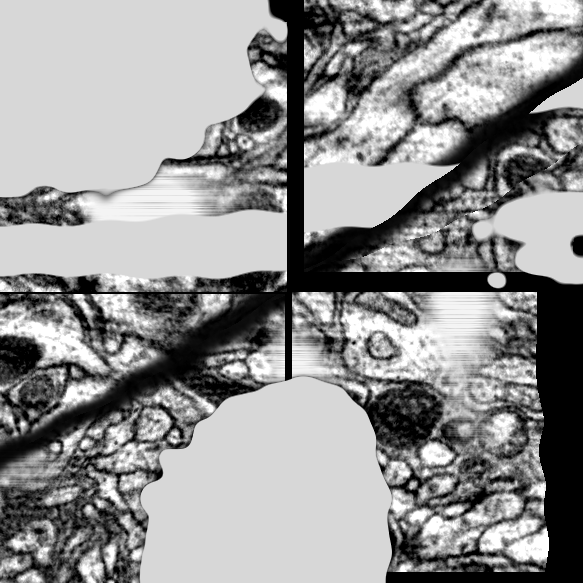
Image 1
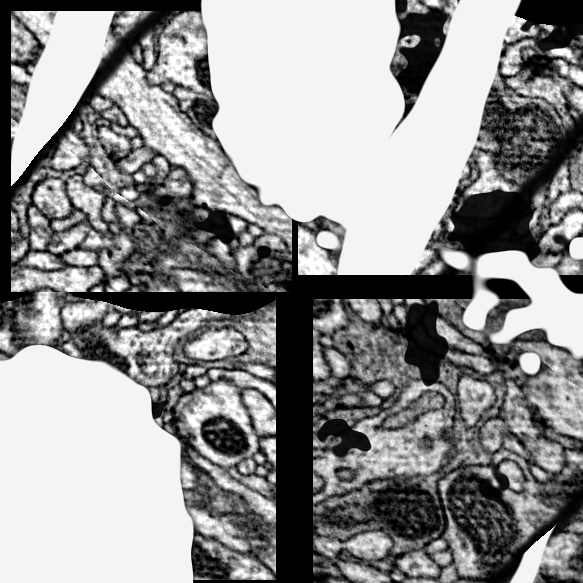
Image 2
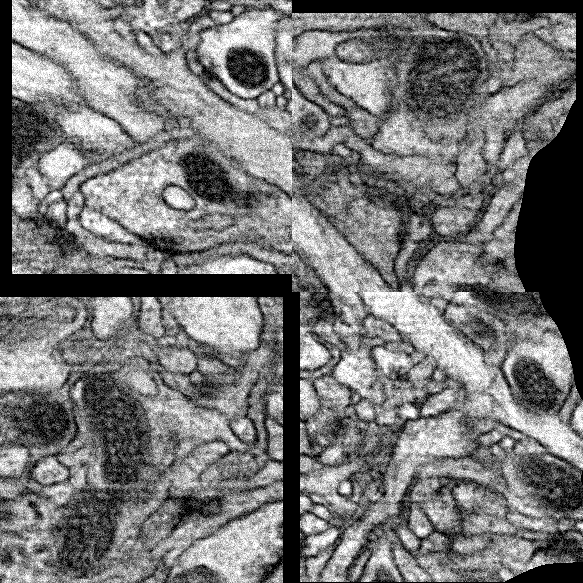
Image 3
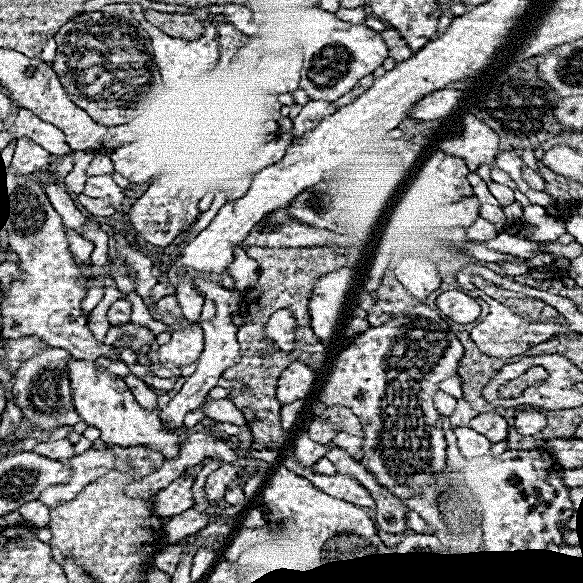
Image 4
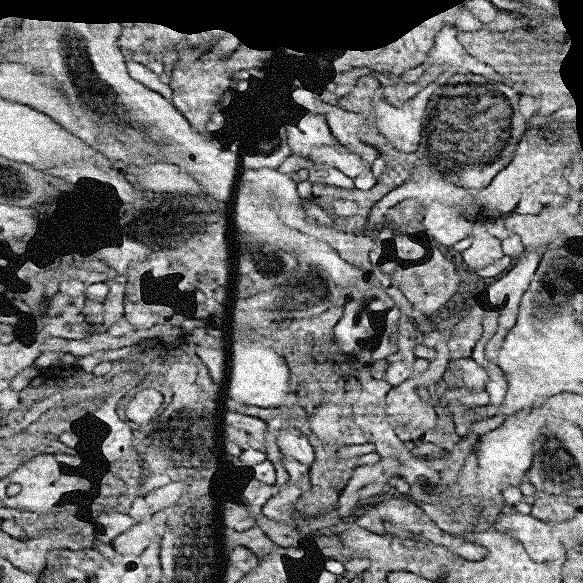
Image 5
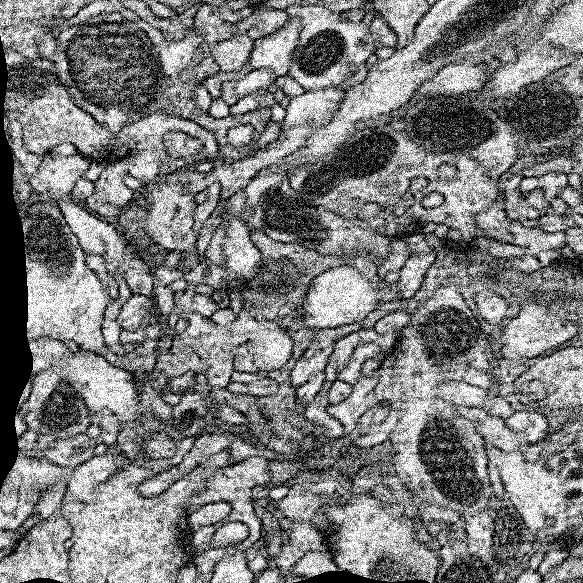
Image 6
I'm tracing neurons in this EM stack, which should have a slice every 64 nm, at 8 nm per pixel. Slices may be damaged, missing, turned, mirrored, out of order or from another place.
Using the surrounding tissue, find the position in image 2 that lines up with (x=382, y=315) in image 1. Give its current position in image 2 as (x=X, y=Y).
(x=419, y=412)

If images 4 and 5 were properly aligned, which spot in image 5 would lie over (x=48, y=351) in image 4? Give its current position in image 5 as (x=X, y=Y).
(x=550, y=409)

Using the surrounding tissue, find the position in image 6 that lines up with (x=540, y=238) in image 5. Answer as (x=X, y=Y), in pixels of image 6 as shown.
(x=55, y=182)

